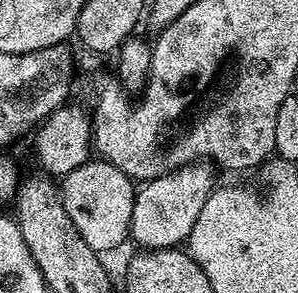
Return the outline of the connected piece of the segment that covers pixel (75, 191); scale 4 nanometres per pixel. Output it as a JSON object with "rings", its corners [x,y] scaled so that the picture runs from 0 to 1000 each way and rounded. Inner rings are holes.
{"rings":[[[302,543],[218,601],[198,642],[208,700],[225,734],[238,734],[252,788],[292,816],[292,843],[352,870],[362,850],[399,846],[419,809],[426,823],[446,730],[453,621],[423,590],[399,584],[399,570],[349,543]]]}

